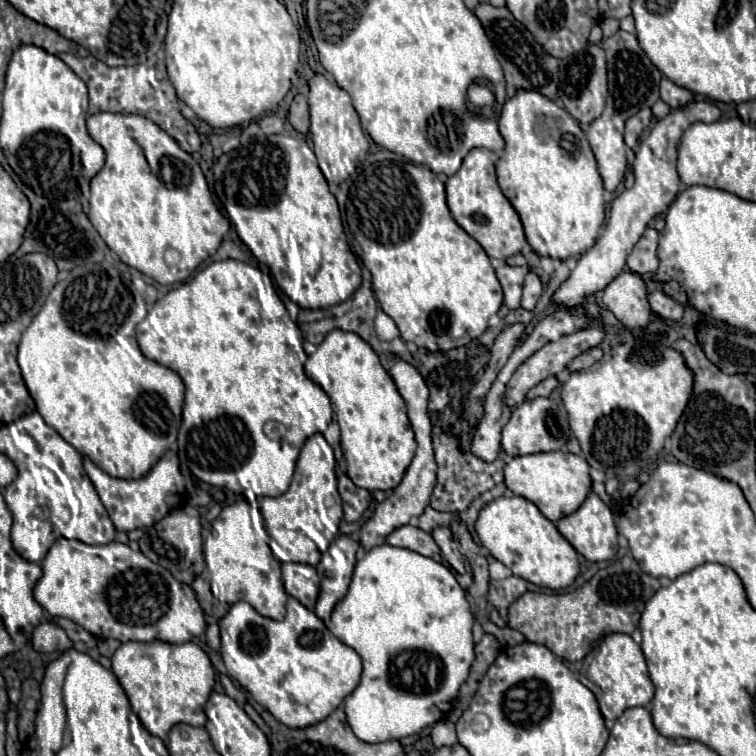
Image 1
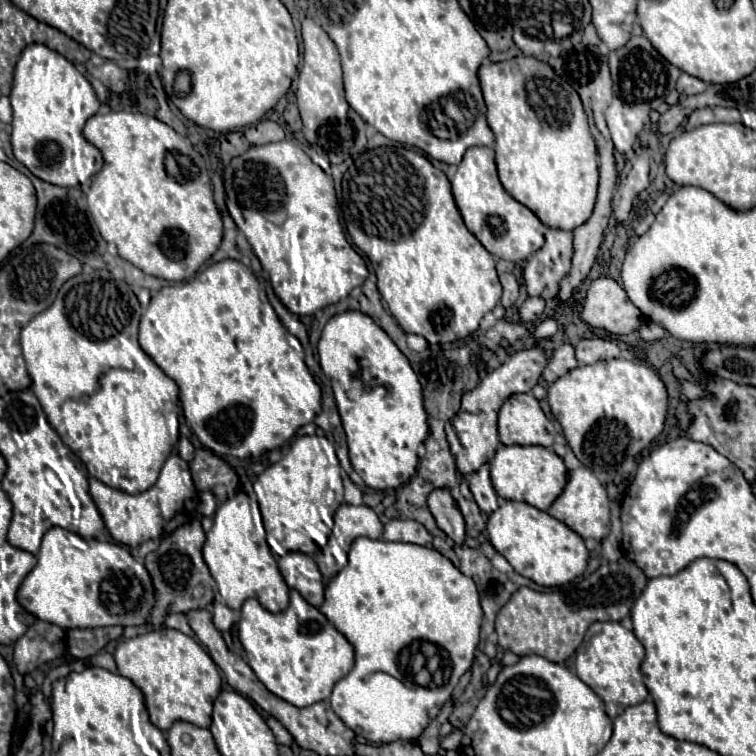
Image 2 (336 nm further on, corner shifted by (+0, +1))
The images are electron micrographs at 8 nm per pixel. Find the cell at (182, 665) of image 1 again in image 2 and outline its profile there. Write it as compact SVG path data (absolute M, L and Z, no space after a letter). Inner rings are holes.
M173 628L151 630L121 640L115 650L115 662L119 674L143 690L151 722L159 730L169 730L177 720L209 728L213 702L221 692L221 672L195 638Z

